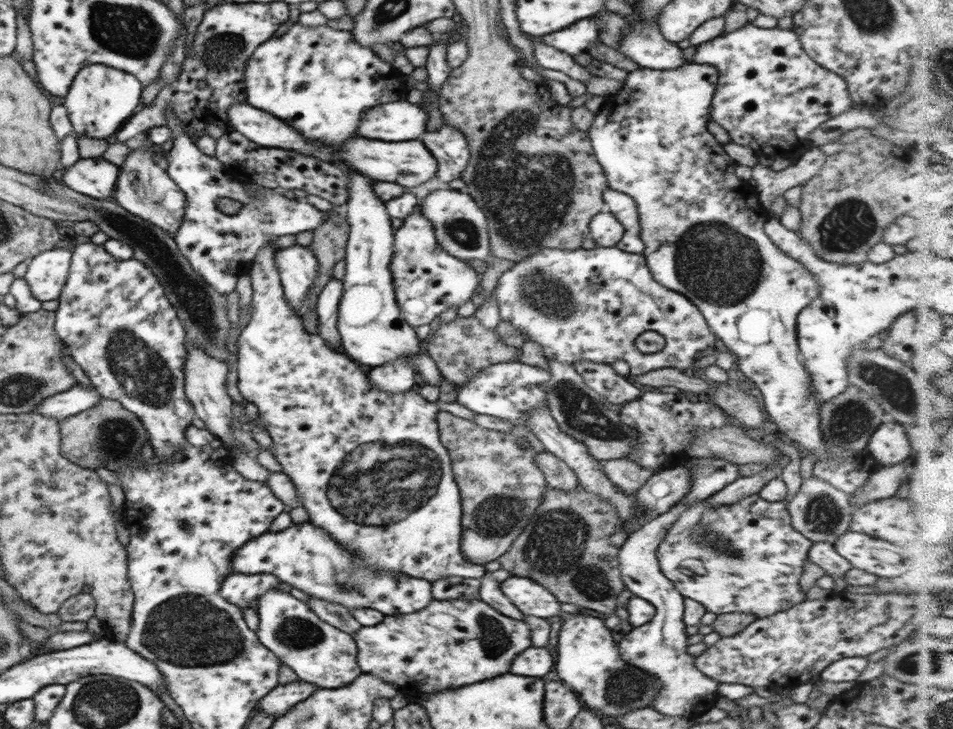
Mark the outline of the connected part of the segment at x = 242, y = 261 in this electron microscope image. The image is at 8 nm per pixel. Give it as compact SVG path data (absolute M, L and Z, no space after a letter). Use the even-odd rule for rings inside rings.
M172 111L165 115L172 138L167 156L167 173L184 191L187 200L182 225L173 238L178 251L188 260L192 269L220 295L234 291L236 281L241 276L249 275L254 256L266 242L306 230L315 231L327 219L325 211L318 210L303 199L288 199L261 185L259 192L249 192L243 185L244 181L238 181L231 169L196 146L195 139L186 134L181 120ZM218 198L232 198L243 205L236 214L224 214L216 207Z

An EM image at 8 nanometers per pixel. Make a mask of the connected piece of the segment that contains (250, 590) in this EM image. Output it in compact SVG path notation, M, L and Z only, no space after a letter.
M230 573L222 583L221 595L241 608L248 628L256 633L259 627L257 598L282 586L281 580L271 574Z

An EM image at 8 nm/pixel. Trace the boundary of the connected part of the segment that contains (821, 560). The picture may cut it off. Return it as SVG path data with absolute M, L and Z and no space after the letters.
M826 541L812 543L807 558L833 578L835 592L845 590L848 585L845 581L845 574L852 566L848 560L836 552L833 544Z

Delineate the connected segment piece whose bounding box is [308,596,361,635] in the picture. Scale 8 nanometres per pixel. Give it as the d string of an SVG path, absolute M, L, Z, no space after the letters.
M310 596L308 606L324 622L334 625L338 630L353 635L360 630L361 624L351 615L350 609L337 602L327 602Z

